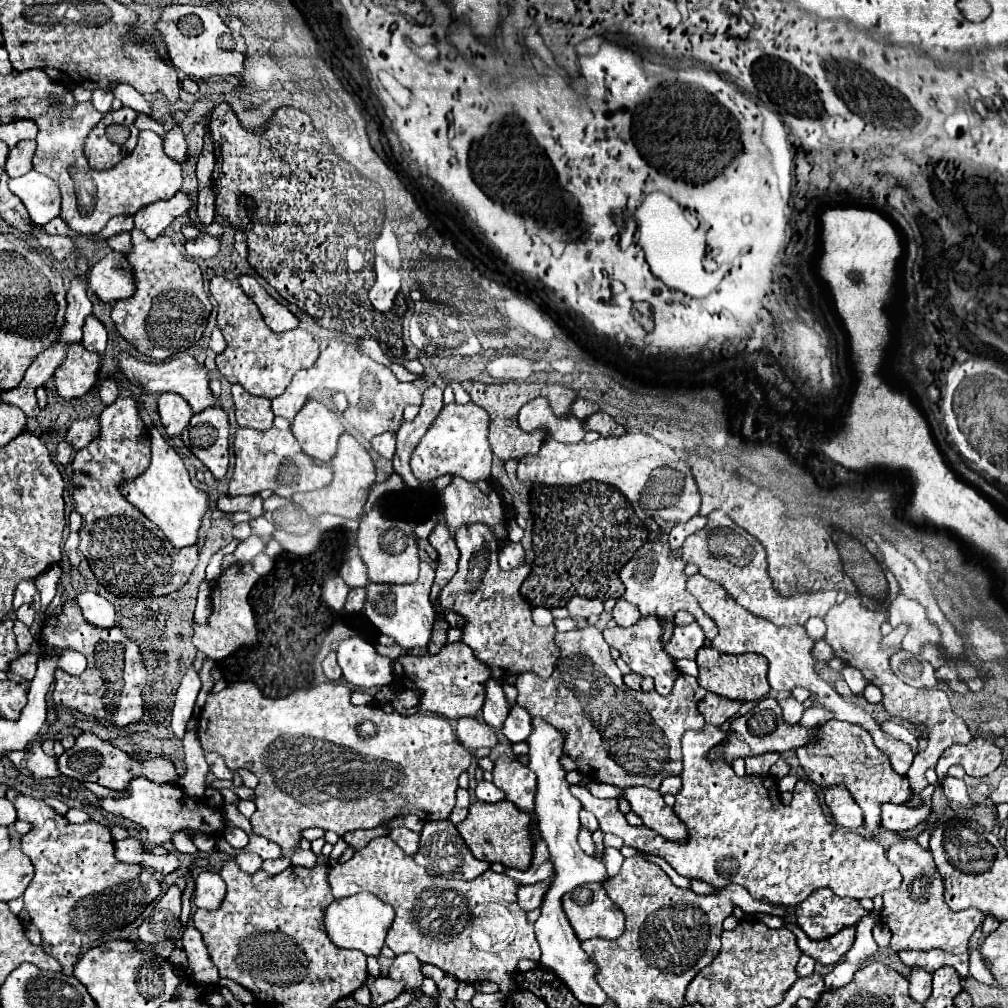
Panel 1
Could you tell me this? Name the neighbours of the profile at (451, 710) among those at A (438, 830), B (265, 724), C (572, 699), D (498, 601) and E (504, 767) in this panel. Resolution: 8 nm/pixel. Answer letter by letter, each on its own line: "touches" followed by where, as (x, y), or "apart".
A: apart
B: touches (436, 714)
C: apart
D: touches (478, 657)
E: apart

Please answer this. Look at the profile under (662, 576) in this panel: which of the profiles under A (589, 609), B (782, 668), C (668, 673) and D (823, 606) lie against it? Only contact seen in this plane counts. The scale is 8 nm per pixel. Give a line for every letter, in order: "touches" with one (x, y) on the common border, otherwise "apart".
A: apart
B: touches (701, 608)
C: touches (660, 620)
D: touches (682, 558)

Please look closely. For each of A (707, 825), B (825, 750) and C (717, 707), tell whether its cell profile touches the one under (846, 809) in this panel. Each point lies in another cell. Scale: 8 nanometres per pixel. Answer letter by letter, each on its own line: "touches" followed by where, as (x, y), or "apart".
A: touches (843, 826)
B: touches (853, 798)
C: apart

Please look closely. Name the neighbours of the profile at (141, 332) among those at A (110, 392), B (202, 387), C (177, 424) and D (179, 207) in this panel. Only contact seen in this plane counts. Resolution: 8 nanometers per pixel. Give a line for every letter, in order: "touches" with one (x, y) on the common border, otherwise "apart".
A: apart
B: touches (163, 360)
C: apart
D: touches (147, 235)

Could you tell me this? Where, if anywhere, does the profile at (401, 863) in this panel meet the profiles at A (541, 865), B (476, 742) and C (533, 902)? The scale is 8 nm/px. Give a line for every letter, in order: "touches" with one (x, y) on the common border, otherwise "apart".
A: touches (512, 878)
B: apart
C: touches (517, 900)

